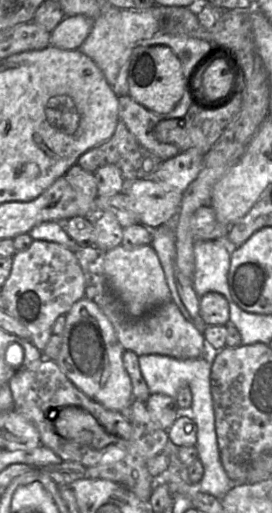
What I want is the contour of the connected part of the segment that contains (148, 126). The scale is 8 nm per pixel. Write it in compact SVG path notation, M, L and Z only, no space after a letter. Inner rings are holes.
M187 92L184 93L176 107L167 114L154 113L128 95L119 97L118 104L119 121L126 125L141 146L162 161L169 160L180 153L176 146L158 141L154 135L154 128L163 120L179 119L186 116L191 107Z

